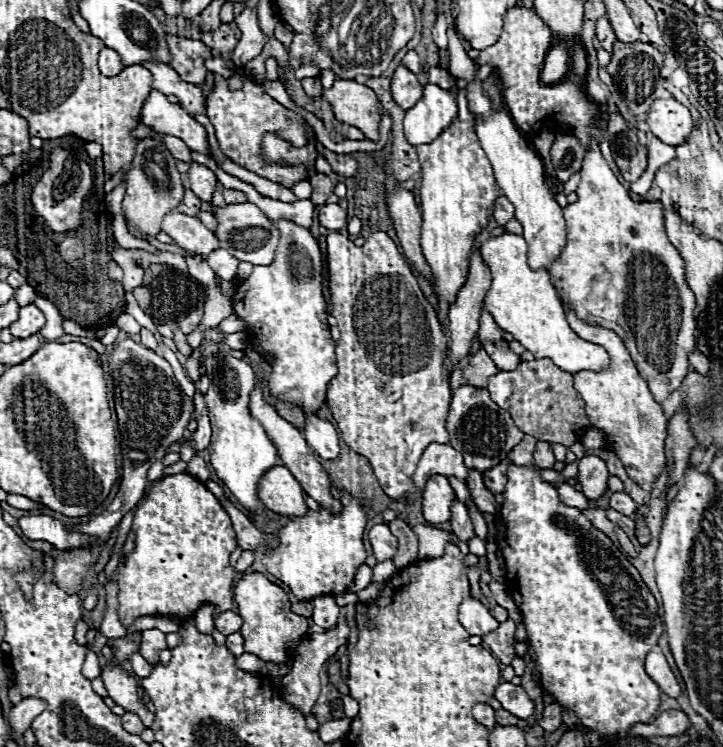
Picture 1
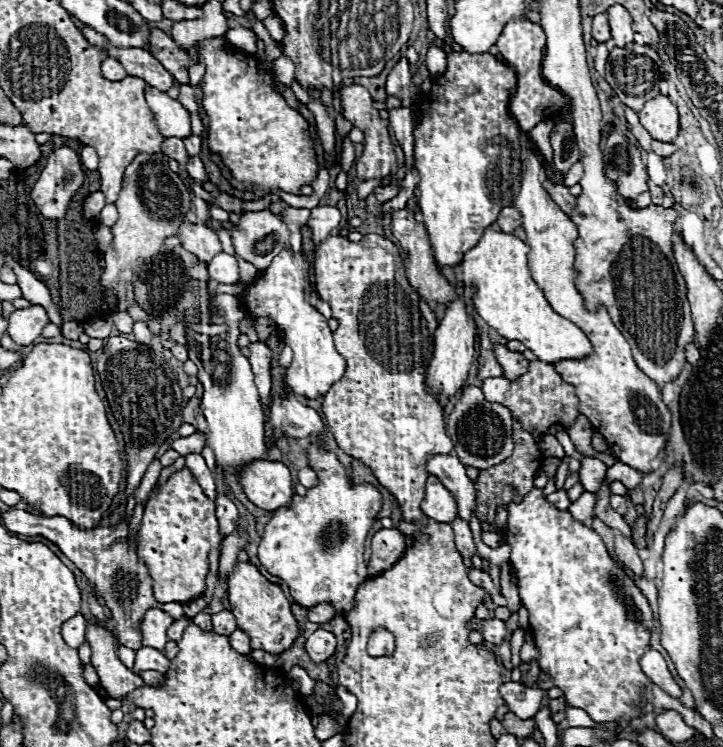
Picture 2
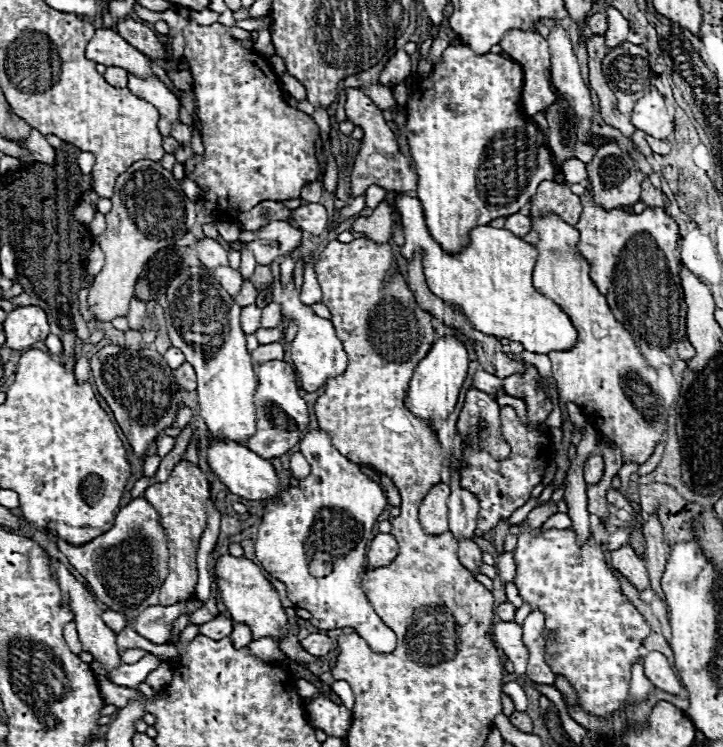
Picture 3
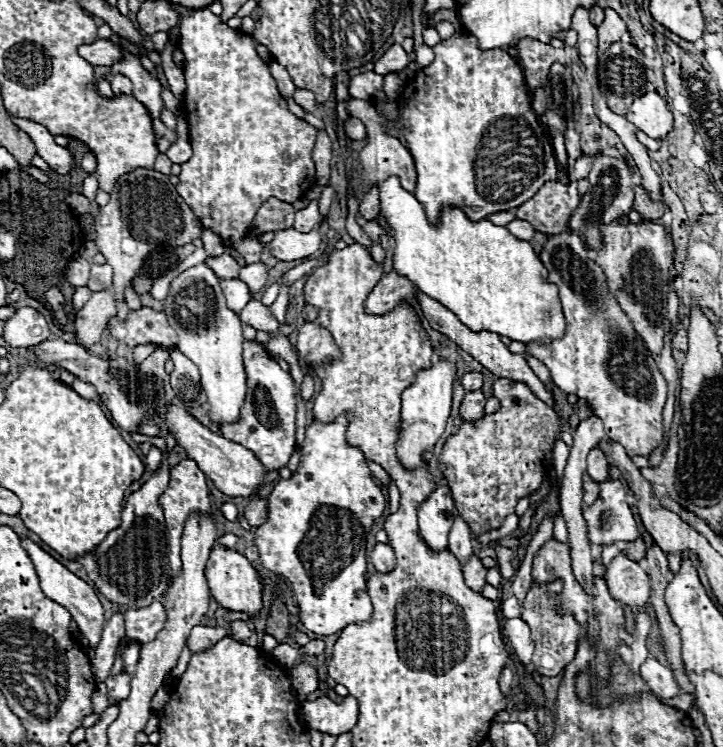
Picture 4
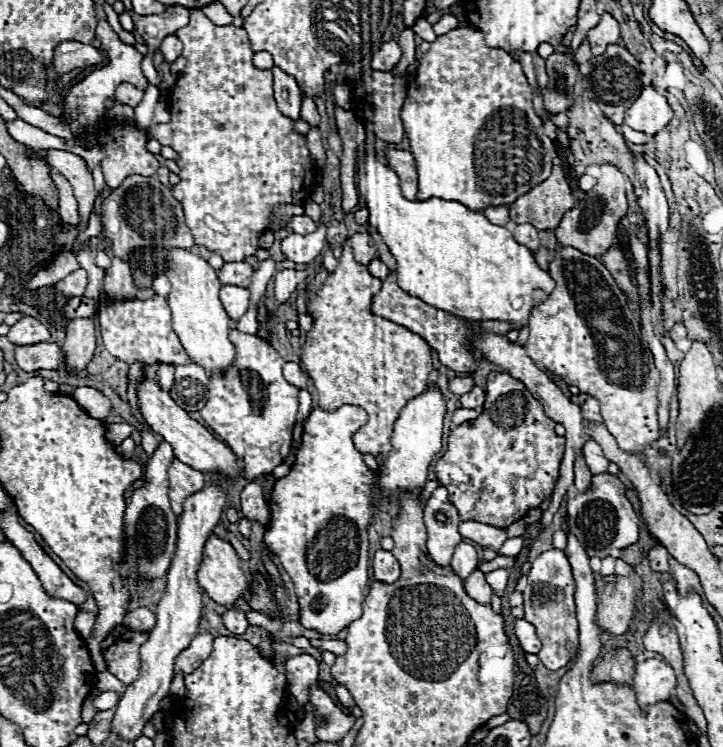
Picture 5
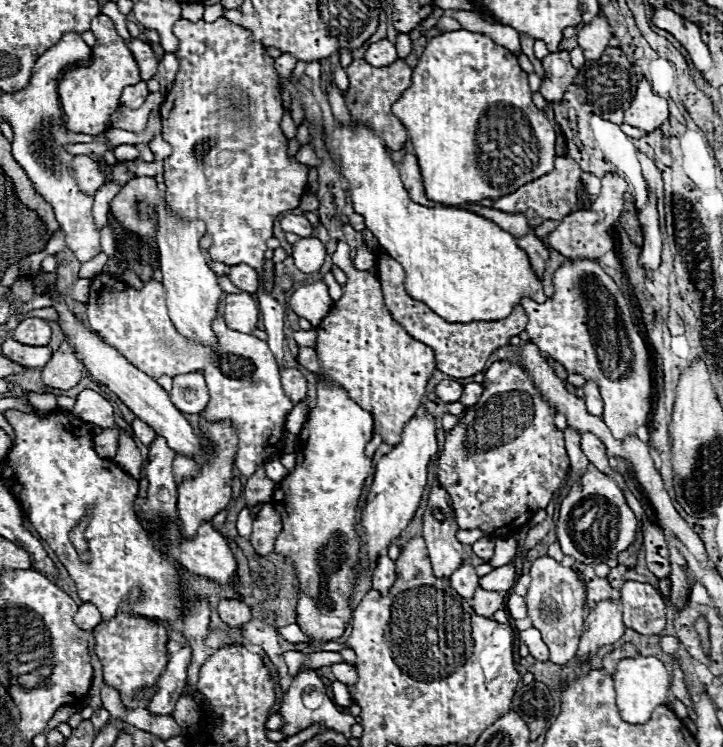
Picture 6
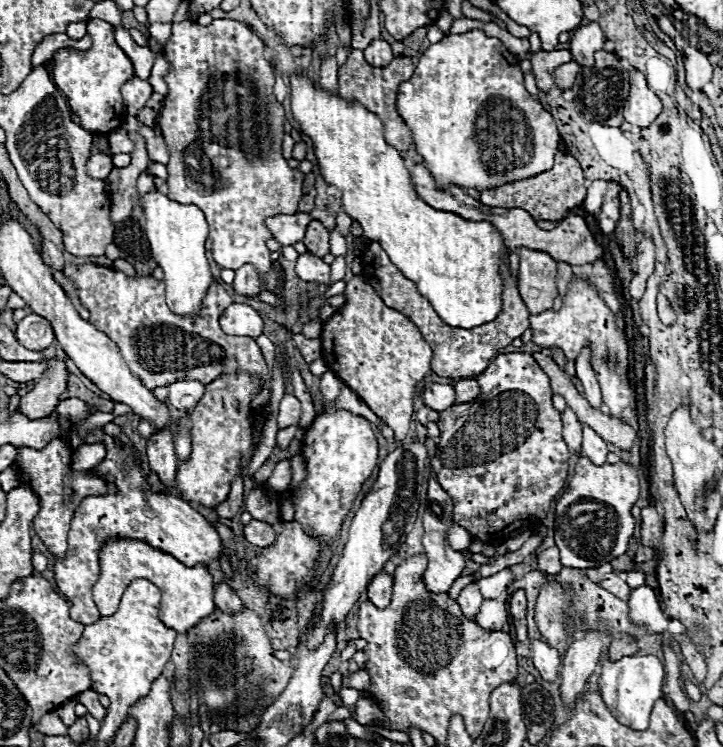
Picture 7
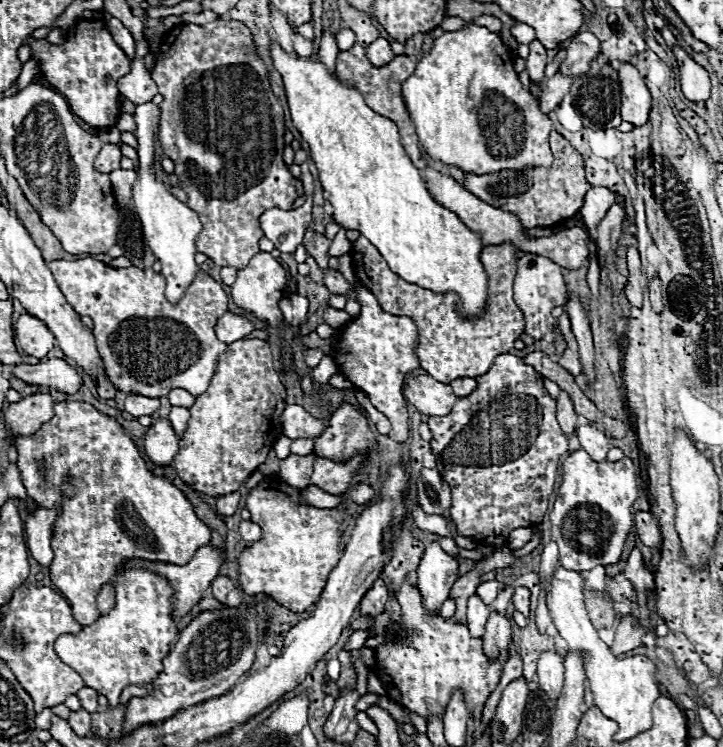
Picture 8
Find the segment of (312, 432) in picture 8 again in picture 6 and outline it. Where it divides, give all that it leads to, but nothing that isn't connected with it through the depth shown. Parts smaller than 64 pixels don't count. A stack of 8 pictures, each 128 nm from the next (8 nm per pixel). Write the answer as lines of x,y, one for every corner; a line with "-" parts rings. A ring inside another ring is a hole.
284,368
280,375
284,394
296,406
300,400
304,400
307,396
307,381
304,380
304,376
300,374
298,368

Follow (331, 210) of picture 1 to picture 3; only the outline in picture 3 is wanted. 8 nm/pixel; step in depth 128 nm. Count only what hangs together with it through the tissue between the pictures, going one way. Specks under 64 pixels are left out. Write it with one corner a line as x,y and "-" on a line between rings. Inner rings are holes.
306,204
294,210
294,222
300,226
302,232
318,236
328,226
328,214
322,204
-
306,264
306,272
304,272
304,286
302,286
302,292
300,292
300,302
304,306
310,306
310,304
316,304
322,300
322,292
320,292
320,286
316,282
316,276
314,276
314,264

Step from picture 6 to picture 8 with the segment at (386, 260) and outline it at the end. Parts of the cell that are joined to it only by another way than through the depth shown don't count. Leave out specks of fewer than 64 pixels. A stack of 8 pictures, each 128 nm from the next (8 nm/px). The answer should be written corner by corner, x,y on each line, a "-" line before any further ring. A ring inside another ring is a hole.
362,236
356,242
352,242
352,258
358,282
374,292
382,310
398,316
408,316
414,320
418,328
418,344
414,350
416,358
420,362
420,368
424,368
430,376
438,378
438,382
450,384
456,378
476,378
480,374
486,374
488,368
494,364
496,356
508,354
514,348
514,340
518,340
524,332
522,310
512,298
512,282
518,258
516,246
510,242
494,246
494,252
486,250
480,254
480,262
488,276
486,312
480,318
464,318
458,312
458,294
438,294
432,290
424,290
396,276
384,262
384,258
378,254
378,250
370,246
370,242
366,242
366,238

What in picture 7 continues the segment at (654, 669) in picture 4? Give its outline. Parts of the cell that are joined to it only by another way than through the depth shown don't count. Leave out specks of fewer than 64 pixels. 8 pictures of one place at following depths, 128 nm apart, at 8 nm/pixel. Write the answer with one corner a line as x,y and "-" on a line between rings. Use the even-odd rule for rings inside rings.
606,652
600,656
600,678
598,688
602,694
604,704
608,706
610,714
624,726
632,730
646,730
648,728
648,716
652,710
652,704
662,698
662,680
664,680
664,668
660,660
652,654
634,654
628,656
628,660
616,660
612,662

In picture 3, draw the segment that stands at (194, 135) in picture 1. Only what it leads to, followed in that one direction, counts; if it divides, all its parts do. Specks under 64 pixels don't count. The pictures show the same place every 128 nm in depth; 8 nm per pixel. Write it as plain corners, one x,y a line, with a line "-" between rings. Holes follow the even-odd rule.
128,74
128,88
142,100
150,102
158,112
158,128
162,136
170,136
172,122
178,120
178,98
168,90
168,86
158,78
138,78
134,74

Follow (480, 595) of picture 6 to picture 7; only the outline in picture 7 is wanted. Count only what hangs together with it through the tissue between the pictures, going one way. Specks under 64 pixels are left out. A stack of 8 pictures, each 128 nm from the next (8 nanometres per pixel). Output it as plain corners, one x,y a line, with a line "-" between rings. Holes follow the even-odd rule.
484,600
478,614
478,626
484,630
502,630
502,626
508,622
506,604
498,600

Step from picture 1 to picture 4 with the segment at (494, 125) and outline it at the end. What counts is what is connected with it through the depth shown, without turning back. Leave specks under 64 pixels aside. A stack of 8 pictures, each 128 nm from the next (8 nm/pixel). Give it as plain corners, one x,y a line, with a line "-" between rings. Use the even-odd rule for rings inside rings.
562,232
548,236
540,260
548,270
548,282
554,282
558,286
558,300
564,312
566,332
560,340
545,344
526,344
526,354
546,364
554,384
564,394
572,392
578,398
588,400
592,412
602,418
606,436
622,444
628,456
648,456
656,446
662,444
662,406
666,402
666,380
660,374
654,356
646,350
642,338
632,328
630,318
622,312
616,298
612,298
604,270
588,258
588,248
576,234

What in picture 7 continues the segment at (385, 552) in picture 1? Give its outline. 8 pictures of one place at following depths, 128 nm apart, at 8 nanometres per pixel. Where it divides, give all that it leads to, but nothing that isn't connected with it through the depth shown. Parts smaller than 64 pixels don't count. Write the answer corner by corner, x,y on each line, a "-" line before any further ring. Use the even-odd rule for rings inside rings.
382,572
378,574
370,586
368,586
368,600
376,606
376,608
386,608
390,604
390,596
392,596
392,578

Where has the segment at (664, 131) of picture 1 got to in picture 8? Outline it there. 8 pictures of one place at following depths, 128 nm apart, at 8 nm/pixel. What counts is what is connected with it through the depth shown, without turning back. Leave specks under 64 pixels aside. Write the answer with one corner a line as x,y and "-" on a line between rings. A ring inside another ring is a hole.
622,62
618,66
618,78
622,94
622,106
620,106
622,118
634,126
644,126
648,122
652,98
640,72
634,66

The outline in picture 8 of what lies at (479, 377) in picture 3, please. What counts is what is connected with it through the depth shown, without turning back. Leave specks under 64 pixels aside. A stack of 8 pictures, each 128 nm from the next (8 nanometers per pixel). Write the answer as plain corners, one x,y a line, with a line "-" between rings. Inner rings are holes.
428,374
408,378
404,384
404,398
424,416
446,416
456,402
452,386
438,382

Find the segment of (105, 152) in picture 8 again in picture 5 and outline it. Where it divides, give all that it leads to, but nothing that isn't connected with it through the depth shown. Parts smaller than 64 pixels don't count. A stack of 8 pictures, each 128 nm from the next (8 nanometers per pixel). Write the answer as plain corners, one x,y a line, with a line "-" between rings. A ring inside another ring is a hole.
48,150
48,162
58,170
74,188
74,196
80,206
81,221
76,227
78,233
86,229
89,222
89,214
94,210
94,200
98,198
98,192
94,188
94,178
88,168
88,164
72,152
64,150

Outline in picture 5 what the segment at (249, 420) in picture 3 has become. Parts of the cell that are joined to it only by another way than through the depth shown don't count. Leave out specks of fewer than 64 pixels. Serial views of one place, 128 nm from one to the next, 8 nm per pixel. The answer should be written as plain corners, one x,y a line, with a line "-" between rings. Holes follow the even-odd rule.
172,248
166,276
172,284
172,290
168,294
172,326
182,346
196,364
202,364
202,368
208,370
208,374
226,370
226,366
230,366
230,362
234,360
234,346
228,340
232,320
218,298
222,284
216,276
216,270
210,268
210,264
204,258
192,254
188,248

